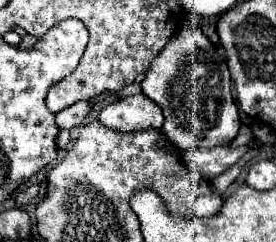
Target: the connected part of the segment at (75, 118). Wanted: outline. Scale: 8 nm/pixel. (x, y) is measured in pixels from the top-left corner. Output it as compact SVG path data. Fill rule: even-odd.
M81 101L81 103L75 103L75 105L63 109L63 111L59 111L59 113L55 115L57 127L59 127L59 129L77 127L77 125L81 125L81 123L85 121L85 117L87 117L89 111L91 111L91 105L89 105L87 101L85 101L85 103L83 103L83 101Z

